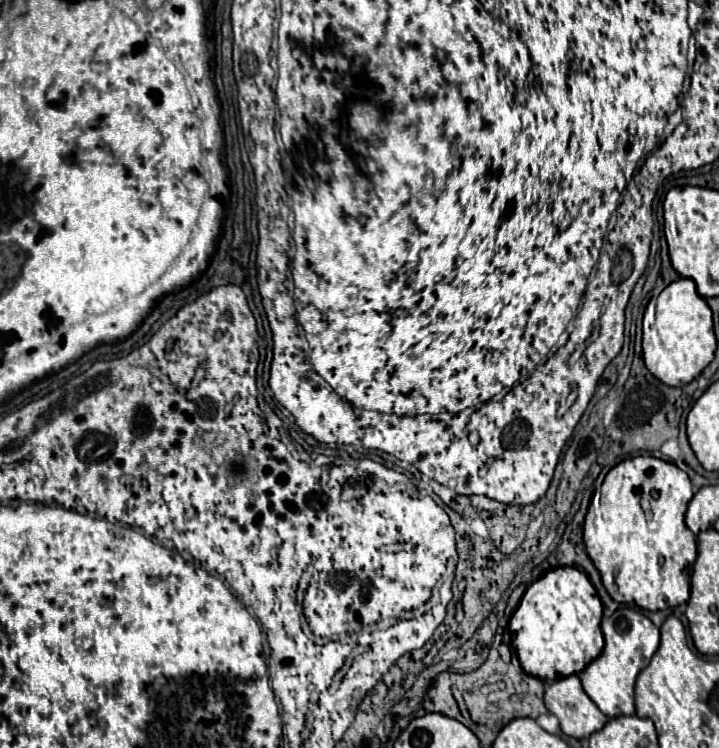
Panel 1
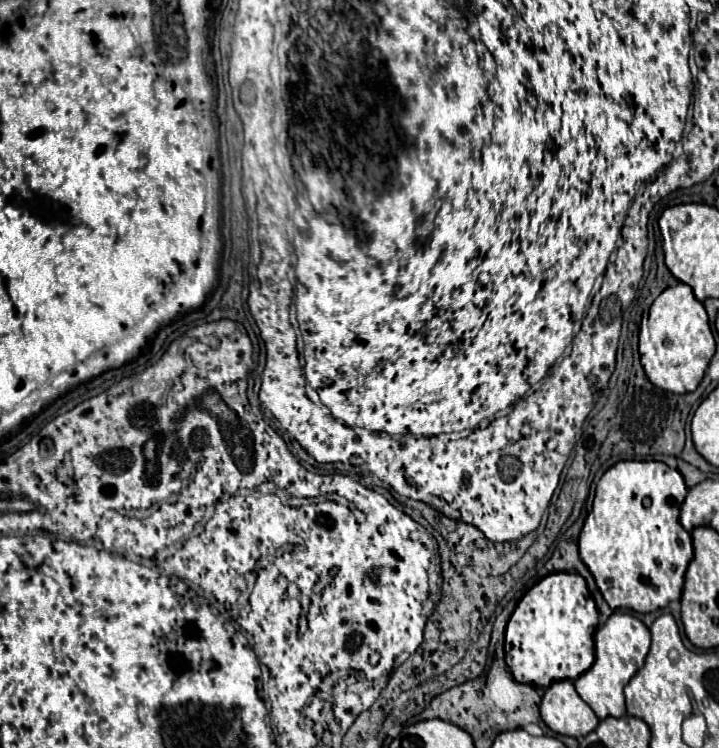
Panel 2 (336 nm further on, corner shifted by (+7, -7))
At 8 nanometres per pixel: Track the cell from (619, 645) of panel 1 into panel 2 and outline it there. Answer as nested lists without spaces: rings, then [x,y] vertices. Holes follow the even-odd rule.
[[[615,612],[601,628],[597,628],[595,662],[587,672],[583,672],[583,676],[575,680],[575,690],[591,706],[591,710],[599,720],[605,720],[609,716],[619,718],[625,714],[623,688],[633,678],[633,674],[643,666],[645,656],[649,652],[649,644],[651,644],[651,634],[647,626],[631,614]]]

